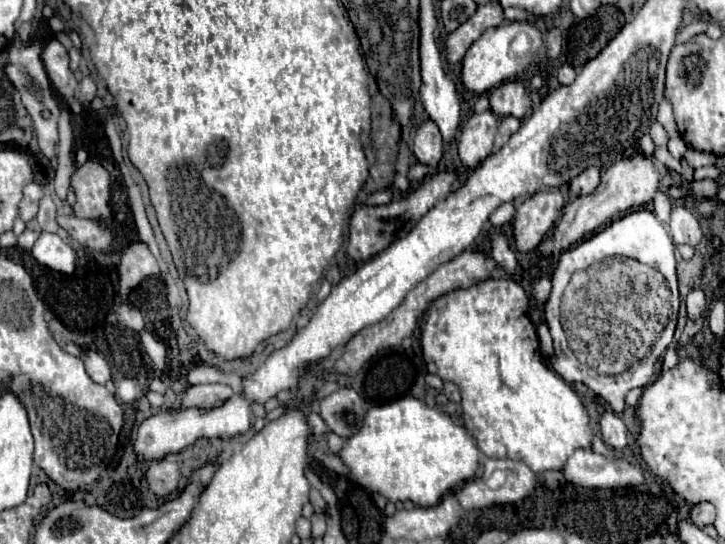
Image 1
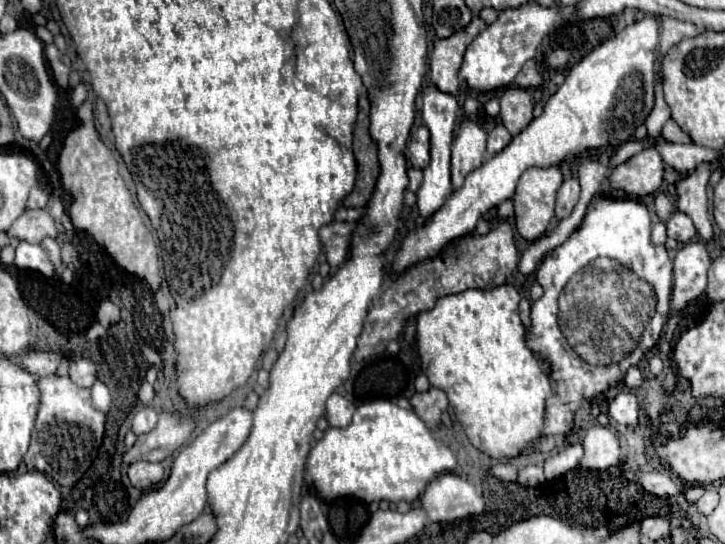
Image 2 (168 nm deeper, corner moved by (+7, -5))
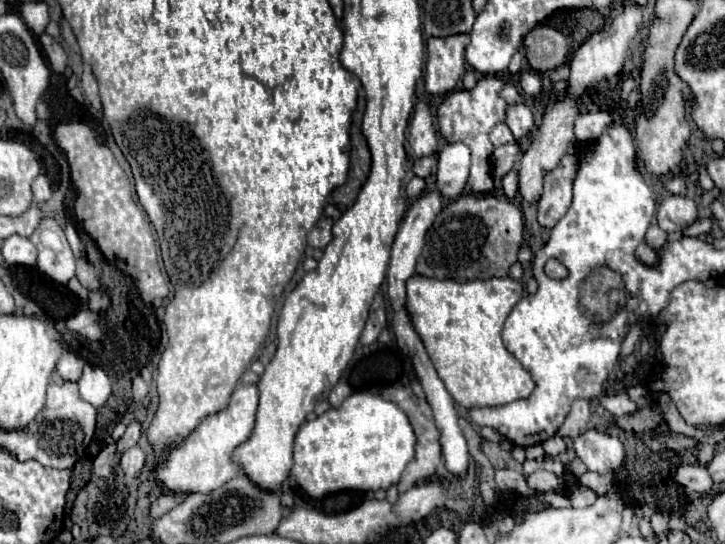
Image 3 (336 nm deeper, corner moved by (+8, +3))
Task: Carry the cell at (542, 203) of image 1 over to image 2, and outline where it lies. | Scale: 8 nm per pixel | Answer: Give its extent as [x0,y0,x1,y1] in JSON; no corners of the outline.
[514,166,564,242]

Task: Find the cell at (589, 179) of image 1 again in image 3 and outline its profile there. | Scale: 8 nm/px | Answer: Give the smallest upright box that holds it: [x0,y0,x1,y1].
[537,154,577,228]

